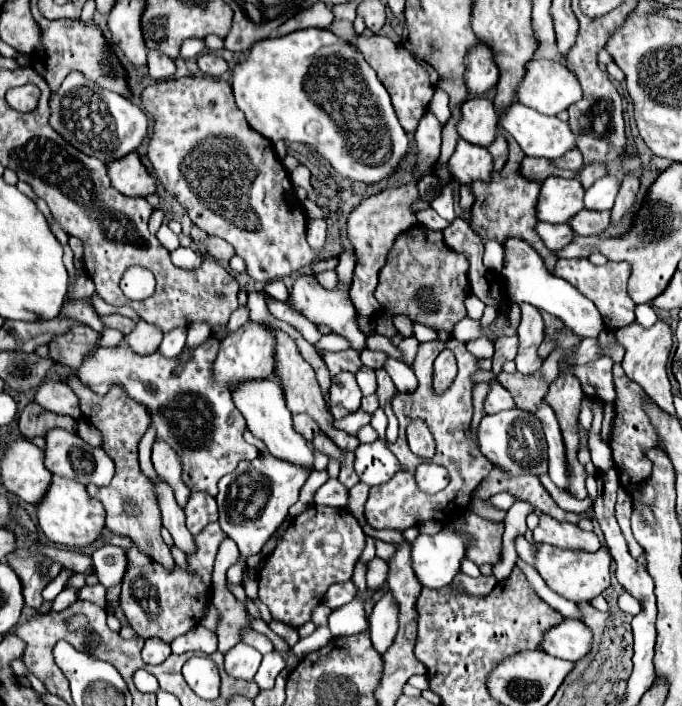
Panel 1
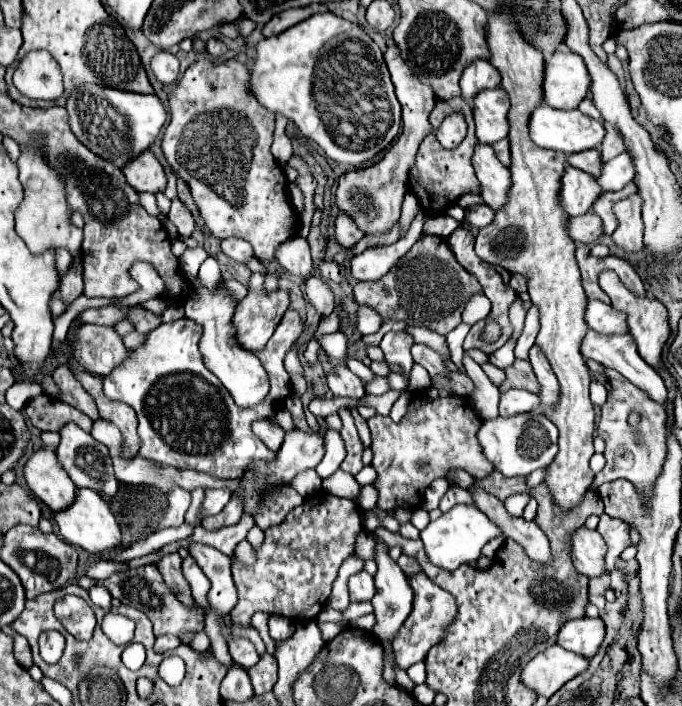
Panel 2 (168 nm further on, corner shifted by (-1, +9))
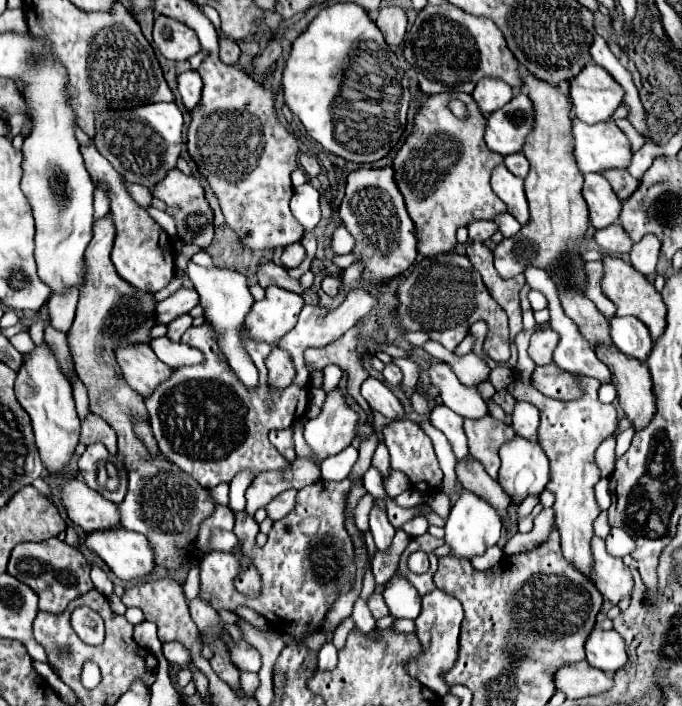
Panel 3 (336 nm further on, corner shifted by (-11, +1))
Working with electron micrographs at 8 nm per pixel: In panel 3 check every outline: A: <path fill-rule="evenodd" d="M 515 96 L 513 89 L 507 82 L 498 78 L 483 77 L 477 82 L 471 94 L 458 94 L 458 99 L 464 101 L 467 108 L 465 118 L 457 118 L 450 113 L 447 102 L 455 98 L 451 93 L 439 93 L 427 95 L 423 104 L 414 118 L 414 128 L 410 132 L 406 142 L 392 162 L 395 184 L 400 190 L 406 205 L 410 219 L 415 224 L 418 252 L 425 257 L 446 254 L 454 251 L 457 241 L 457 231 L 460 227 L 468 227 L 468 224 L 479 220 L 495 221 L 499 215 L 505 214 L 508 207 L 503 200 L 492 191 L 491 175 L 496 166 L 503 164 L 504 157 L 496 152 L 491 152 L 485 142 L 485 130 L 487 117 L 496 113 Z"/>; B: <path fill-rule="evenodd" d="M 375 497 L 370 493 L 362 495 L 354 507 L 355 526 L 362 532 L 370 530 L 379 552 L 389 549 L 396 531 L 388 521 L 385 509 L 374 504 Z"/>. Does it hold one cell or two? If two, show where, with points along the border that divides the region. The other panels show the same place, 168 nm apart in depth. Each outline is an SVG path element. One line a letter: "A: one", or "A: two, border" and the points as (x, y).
A: two, border (471, 94), (475, 104), (486, 117)
B: two, border (373, 503), (367, 513), (369, 529)

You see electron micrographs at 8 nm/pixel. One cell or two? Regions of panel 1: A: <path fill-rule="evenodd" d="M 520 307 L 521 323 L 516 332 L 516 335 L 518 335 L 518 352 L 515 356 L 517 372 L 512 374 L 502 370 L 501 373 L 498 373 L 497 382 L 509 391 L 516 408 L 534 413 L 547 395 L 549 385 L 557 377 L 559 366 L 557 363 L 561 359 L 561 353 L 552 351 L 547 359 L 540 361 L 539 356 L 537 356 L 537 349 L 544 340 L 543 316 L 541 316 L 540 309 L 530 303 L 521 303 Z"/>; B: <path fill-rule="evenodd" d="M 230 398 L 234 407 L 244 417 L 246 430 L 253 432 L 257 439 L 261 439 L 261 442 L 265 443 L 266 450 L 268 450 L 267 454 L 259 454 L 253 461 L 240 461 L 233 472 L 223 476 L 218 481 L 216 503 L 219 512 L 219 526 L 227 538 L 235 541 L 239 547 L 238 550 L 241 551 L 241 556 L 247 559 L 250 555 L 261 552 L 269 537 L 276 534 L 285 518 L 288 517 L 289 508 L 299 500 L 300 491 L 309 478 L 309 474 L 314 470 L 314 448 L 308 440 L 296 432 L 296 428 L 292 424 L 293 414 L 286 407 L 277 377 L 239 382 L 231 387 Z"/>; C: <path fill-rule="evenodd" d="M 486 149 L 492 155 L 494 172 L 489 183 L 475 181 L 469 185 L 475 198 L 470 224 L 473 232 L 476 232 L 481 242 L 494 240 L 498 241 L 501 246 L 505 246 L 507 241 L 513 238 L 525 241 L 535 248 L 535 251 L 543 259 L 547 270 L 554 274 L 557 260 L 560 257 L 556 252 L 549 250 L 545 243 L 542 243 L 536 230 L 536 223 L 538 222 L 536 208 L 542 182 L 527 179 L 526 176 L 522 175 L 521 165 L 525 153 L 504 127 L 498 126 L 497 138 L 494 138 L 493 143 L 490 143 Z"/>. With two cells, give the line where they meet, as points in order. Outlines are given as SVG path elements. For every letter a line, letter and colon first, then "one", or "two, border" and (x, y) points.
A: two, border (542, 361), (539, 368), (529, 374), (517, 372)
B: two, border (268, 453), (284, 461), (289, 461), (311, 470)
C: two, border (498, 135), (500, 134), (507, 143), (507, 158), (504, 165), (494, 172)

